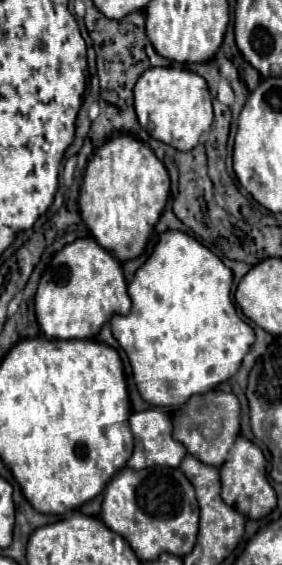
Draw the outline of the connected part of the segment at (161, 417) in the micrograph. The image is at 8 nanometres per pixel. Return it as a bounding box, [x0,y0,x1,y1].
[127,410,187,470]

